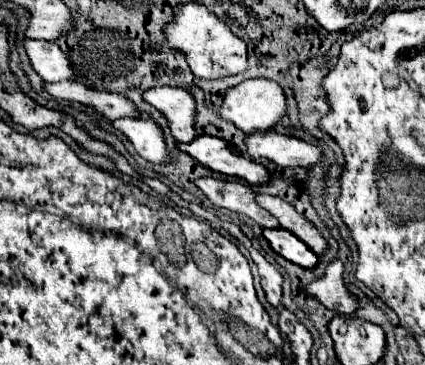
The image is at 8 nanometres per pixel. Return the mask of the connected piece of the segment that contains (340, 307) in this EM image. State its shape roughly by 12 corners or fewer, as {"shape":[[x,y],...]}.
{"shape":[[340,259],[302,291],[330,311],[352,315],[358,305],[344,289]]}

